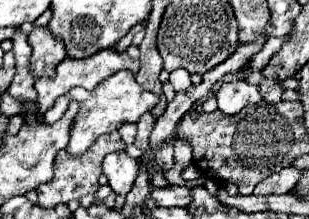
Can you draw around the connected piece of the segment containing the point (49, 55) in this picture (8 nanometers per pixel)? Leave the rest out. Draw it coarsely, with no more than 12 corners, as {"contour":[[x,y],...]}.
{"contour":[[48,26],[34,28],[32,72],[54,76],[66,58],[66,46]]}

